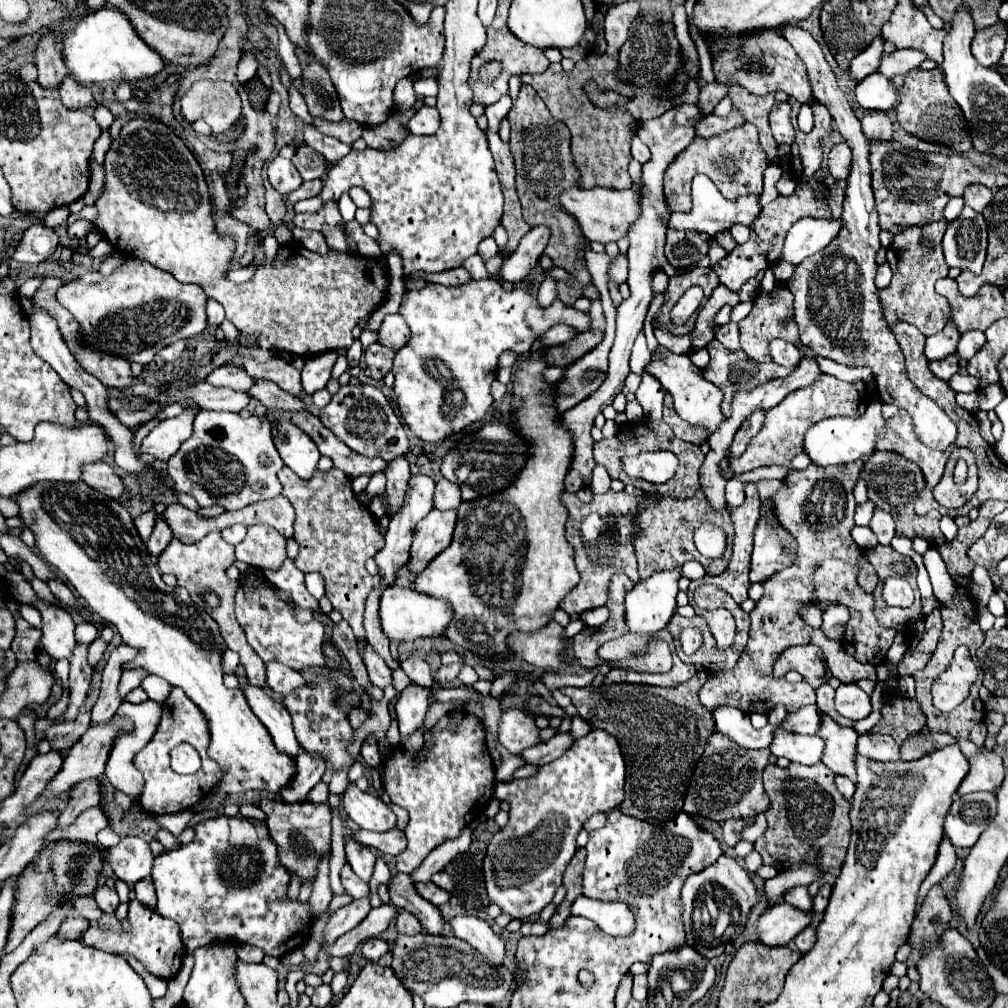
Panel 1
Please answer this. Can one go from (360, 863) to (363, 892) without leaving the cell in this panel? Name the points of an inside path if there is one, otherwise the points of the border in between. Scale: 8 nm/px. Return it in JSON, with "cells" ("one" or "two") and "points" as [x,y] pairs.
{"cells":"two","points":[[346,863],[349,864],[351,870],[355,872],[355,874],[361,880],[364,880],[365,882],[369,883]]}

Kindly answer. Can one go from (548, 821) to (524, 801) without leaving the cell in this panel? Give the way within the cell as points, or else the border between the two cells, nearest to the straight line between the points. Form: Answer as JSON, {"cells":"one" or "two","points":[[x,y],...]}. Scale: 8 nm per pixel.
{"cells":"one","points":[[537,815]]}

